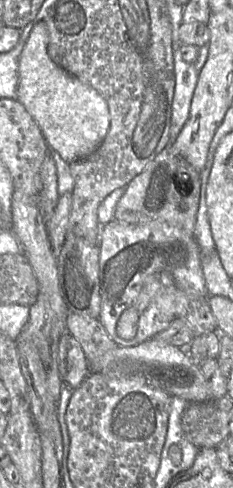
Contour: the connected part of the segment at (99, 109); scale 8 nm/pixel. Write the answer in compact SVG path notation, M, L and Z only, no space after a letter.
M44 21L36 23L21 51L18 64L17 98L37 122L49 149L57 152L68 164L92 154L103 142L110 125L106 100L91 86L69 74L48 55L48 30Z

